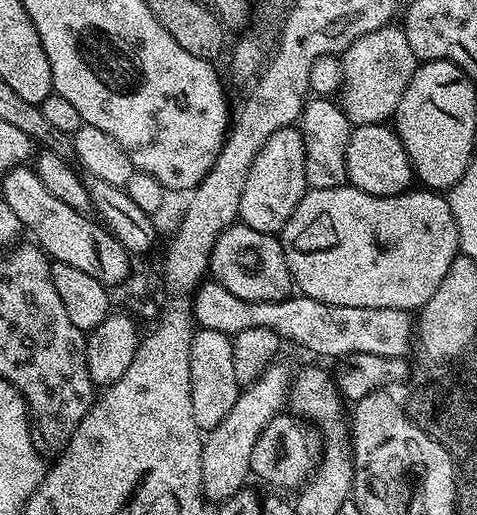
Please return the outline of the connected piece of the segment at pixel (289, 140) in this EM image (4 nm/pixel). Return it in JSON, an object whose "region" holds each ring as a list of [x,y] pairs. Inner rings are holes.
{"region":[[[298,128],[274,132],[265,139],[265,145],[257,151],[253,165],[249,167],[249,179],[245,179],[245,191],[241,191],[239,217],[242,224],[253,227],[253,231],[278,234],[308,188],[305,147]]]}

